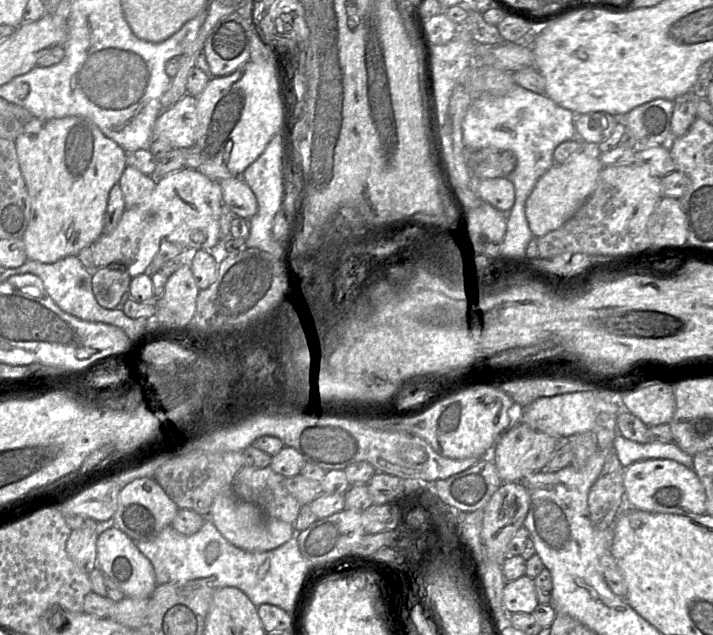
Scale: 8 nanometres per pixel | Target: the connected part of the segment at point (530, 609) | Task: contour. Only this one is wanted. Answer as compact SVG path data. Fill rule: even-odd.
M523 575L517 580L506 582L503 590L503 610L506 615L533 613L538 604L534 579Z

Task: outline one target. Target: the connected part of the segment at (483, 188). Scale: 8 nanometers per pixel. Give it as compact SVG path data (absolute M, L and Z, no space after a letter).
M509 177L475 179L474 190L484 202L502 212L509 212L515 203L515 187Z

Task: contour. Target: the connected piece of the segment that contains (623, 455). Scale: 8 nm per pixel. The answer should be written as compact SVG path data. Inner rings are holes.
M617 434L614 439L614 449L625 468L639 460L665 458L694 469L693 456L684 452L675 442L638 443Z

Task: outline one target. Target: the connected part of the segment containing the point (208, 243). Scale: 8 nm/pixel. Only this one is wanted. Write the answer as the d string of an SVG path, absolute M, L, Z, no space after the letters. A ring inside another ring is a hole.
M182 168L157 179L153 192L137 205L127 207L110 234L93 243L96 268L117 262L125 266L131 278L146 273L162 242L179 244L186 253L209 250L220 241L219 219L223 193L219 181L212 180L198 169Z

